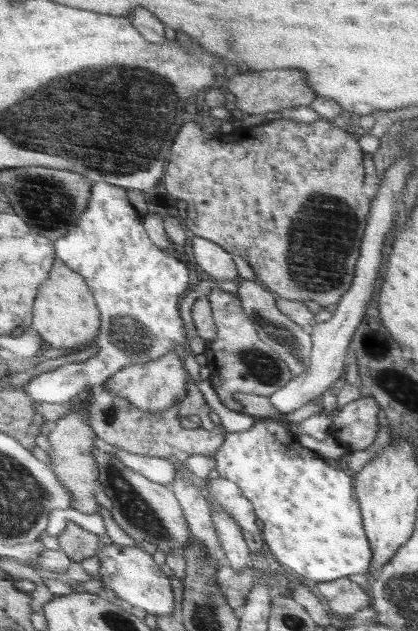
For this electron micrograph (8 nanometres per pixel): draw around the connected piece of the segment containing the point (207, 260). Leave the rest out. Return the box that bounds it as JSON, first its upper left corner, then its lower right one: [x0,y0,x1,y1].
[189,236,239,282]

